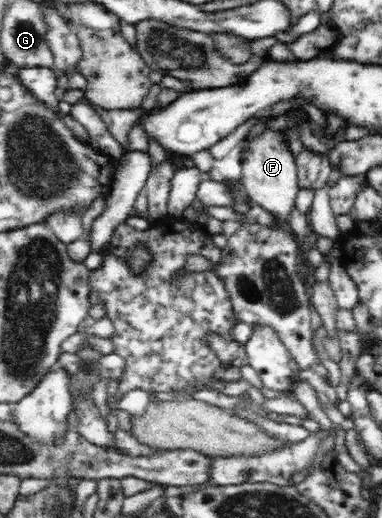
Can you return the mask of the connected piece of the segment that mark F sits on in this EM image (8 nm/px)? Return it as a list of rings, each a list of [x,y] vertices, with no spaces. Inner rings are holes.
[[[262,131],[247,143],[246,154],[241,160],[242,183],[250,202],[272,213],[278,222],[288,220],[288,215],[295,207],[297,192],[301,189],[295,158],[289,144],[277,131]]]

